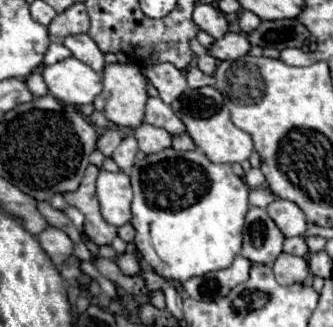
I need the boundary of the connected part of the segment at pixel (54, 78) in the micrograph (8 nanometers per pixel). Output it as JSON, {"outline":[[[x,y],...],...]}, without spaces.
{"outline":[[[68,57],[56,65],[44,67],[42,77],[48,85],[48,91],[58,101],[70,105],[92,103],[102,91],[102,75],[92,71],[92,67],[76,57]]]}

